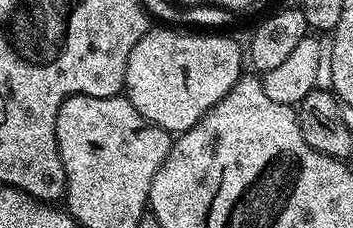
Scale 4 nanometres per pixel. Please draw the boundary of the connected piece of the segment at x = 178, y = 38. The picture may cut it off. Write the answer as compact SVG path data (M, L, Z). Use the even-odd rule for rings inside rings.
M147 29L146 34L132 48L132 56L128 56L126 69L125 97L144 116L146 122L170 131L171 135L183 134L192 128L209 112L216 103L228 96L230 89L236 85L244 74L244 50L222 32L183 32L178 30Z

